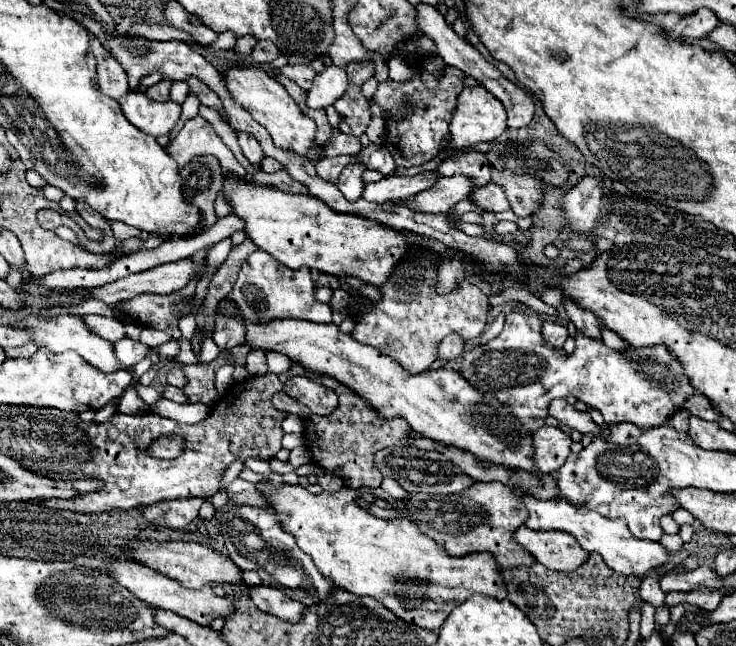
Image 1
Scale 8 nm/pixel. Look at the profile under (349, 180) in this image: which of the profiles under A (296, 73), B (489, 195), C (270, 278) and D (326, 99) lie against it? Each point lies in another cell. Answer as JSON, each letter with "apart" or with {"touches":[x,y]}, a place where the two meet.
{"A":"apart","B":"apart","C":"apart","D":"apart"}

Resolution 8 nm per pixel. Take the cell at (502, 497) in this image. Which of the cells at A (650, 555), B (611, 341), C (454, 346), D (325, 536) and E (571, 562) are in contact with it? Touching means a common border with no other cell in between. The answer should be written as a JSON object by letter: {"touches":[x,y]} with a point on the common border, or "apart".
{"A":{"touches":[526,508]},"B":"apart","C":"apart","D":{"touches":[442,545]},"E":{"touches":[521,544]}}

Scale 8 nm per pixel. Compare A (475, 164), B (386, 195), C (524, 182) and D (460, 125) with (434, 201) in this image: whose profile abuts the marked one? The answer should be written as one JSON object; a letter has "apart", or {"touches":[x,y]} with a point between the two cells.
{"A":{"touches":[463,175]},"B":{"touches":[423,190]},"C":"apart","D":"apart"}

